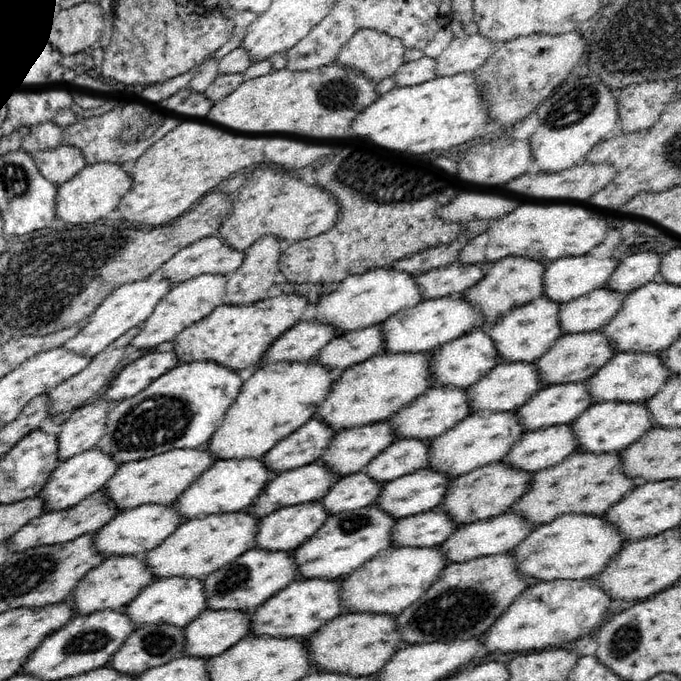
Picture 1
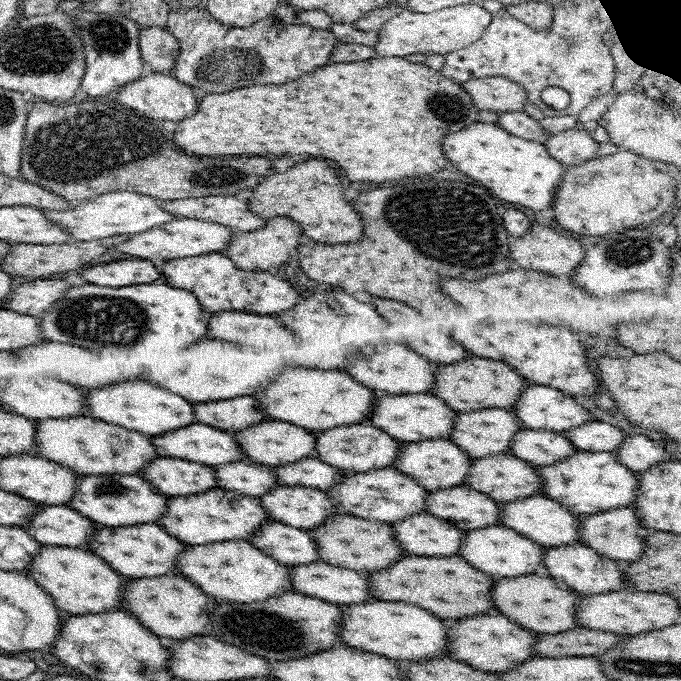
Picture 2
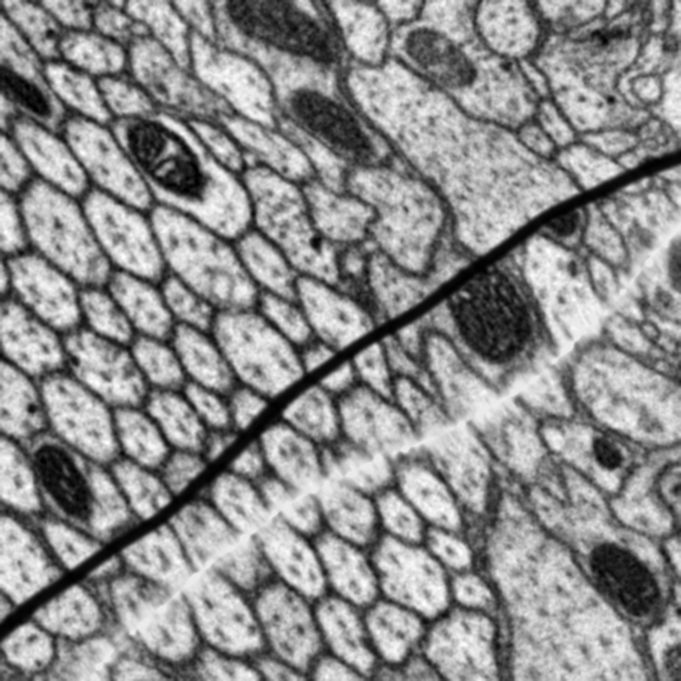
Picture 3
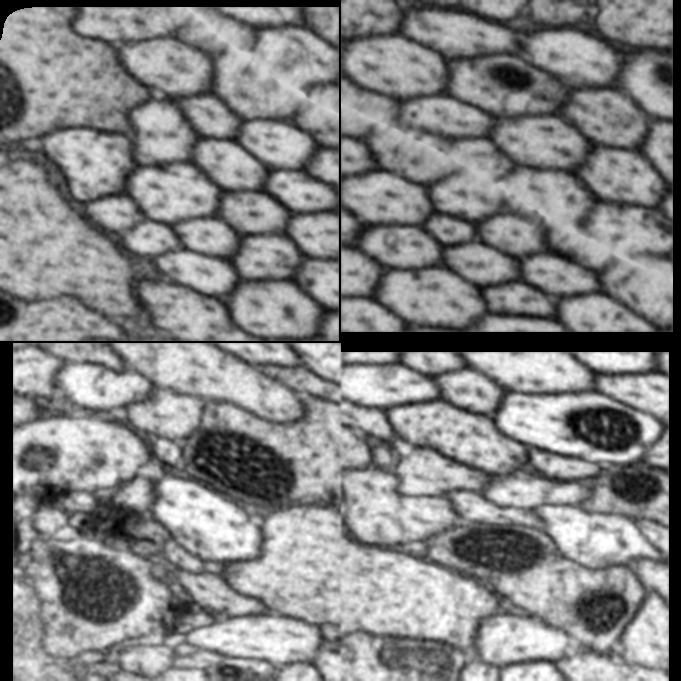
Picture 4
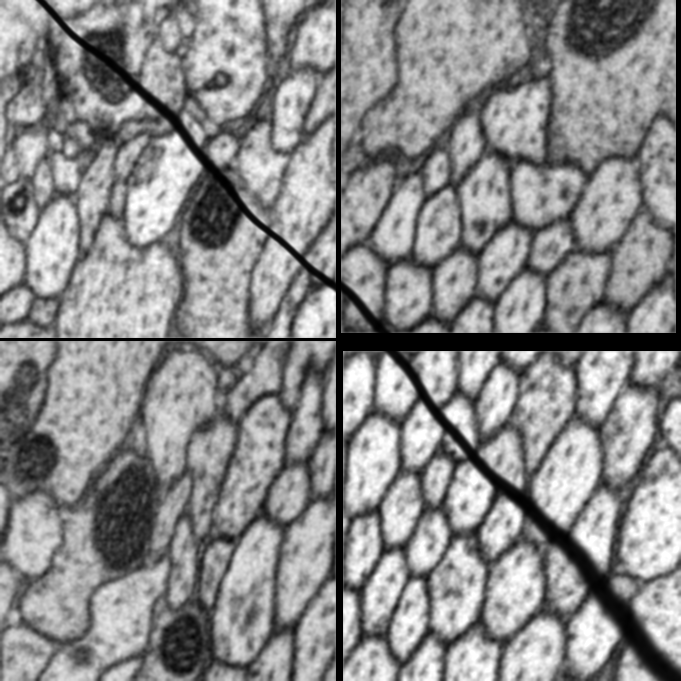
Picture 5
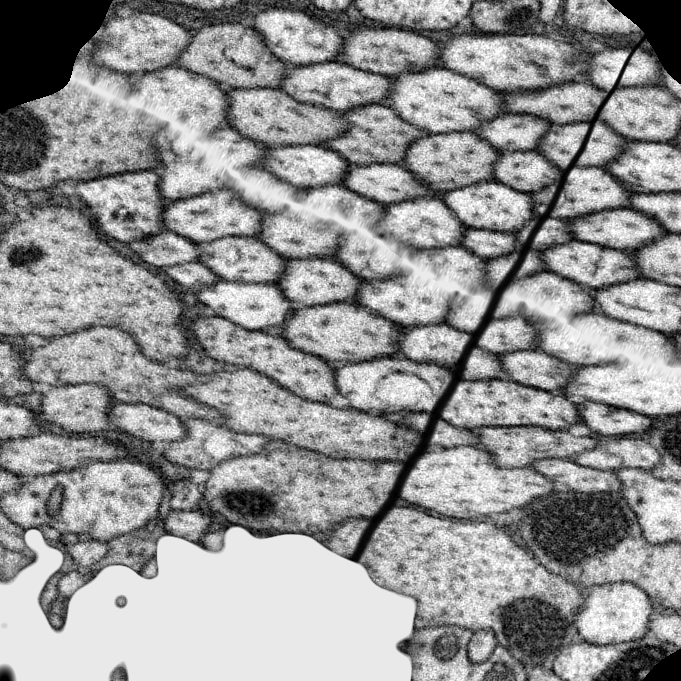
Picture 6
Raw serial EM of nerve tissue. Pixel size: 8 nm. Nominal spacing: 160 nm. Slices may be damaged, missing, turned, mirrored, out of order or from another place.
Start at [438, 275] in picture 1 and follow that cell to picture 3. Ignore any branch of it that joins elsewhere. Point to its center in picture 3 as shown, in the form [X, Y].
[368, 355]

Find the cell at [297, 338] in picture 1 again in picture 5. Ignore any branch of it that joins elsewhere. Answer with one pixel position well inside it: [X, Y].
[288, 496]

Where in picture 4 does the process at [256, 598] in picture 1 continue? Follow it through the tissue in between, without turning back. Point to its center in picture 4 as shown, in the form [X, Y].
[623, 227]

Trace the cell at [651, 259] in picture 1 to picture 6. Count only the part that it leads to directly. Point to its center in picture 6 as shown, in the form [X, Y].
[189, 275]

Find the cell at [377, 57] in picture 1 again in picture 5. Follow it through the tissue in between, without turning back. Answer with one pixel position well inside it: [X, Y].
[93, 192]

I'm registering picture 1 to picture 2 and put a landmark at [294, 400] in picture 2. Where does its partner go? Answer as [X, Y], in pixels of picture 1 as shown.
[325, 414]

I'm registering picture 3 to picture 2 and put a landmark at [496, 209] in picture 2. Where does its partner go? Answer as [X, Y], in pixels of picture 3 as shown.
[539, 345]

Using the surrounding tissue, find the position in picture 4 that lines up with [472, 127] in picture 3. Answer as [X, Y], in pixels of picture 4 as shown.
[347, 614]

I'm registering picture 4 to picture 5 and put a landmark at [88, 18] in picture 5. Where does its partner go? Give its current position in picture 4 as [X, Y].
[50, 606]

